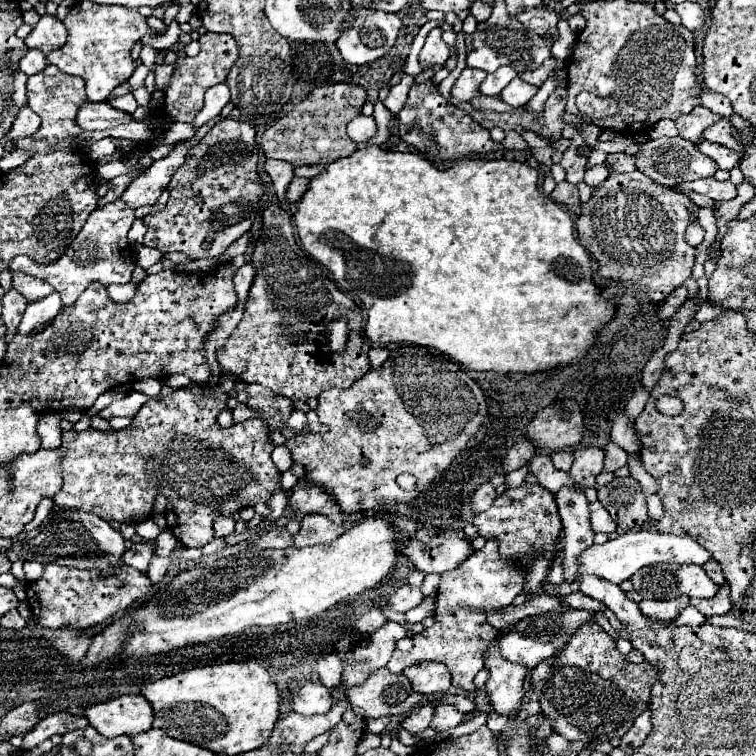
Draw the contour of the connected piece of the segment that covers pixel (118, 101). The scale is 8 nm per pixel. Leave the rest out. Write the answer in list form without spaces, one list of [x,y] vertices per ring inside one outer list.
[[[124,94],[124,96],[120,96],[120,98],[114,98],[114,100],[110,100],[110,104],[112,104],[114,108],[122,110],[122,112],[128,112],[128,114],[132,114],[132,112],[138,108],[138,104],[136,104],[136,100],[134,100],[132,94]]]

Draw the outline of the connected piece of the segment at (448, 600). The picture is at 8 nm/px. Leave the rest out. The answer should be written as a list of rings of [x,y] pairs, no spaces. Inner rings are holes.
[[[488,540],[482,550],[474,552],[458,568],[440,574],[440,584],[438,584],[438,592],[436,592],[438,600],[436,600],[436,610],[434,610],[436,624],[432,628],[426,628],[426,630],[422,630],[420,634],[414,636],[414,648],[408,654],[402,654],[400,650],[394,650],[392,660],[388,662],[386,668],[390,668],[390,672],[394,672],[394,674],[400,674],[404,668],[412,666],[414,662],[442,662],[450,670],[456,688],[462,688],[466,692],[476,690],[476,686],[474,686],[472,680],[474,680],[476,672],[484,668],[482,654],[488,650],[488,646],[494,642],[494,638],[497,635],[497,630],[486,624],[486,612],[502,610],[508,604],[512,604],[512,600],[522,592],[522,586],[524,586],[524,572],[520,568],[516,568],[512,562],[502,560],[498,556],[498,544],[492,542],[492,540]]]

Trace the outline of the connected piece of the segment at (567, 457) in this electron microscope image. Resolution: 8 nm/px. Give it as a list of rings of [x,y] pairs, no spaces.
[[[554,452],[552,454],[552,462],[556,468],[568,472],[570,466],[572,466],[572,452]]]

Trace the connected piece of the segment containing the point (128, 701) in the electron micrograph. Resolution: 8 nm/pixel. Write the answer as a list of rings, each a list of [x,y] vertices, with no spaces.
[[[118,696],[114,700],[94,704],[86,710],[90,726],[94,726],[102,736],[136,736],[138,732],[148,732],[154,722],[154,710],[144,696]]]

